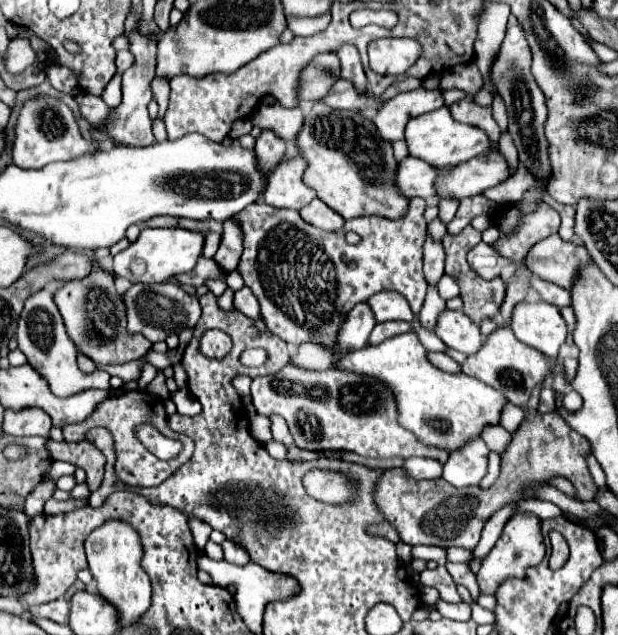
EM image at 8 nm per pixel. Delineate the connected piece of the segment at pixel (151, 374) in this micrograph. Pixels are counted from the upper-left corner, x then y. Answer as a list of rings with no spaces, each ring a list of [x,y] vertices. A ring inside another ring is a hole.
[[[146,364],[141,372],[141,376],[138,380],[138,386],[141,391],[146,392],[147,385],[156,377],[159,370],[151,364]]]

